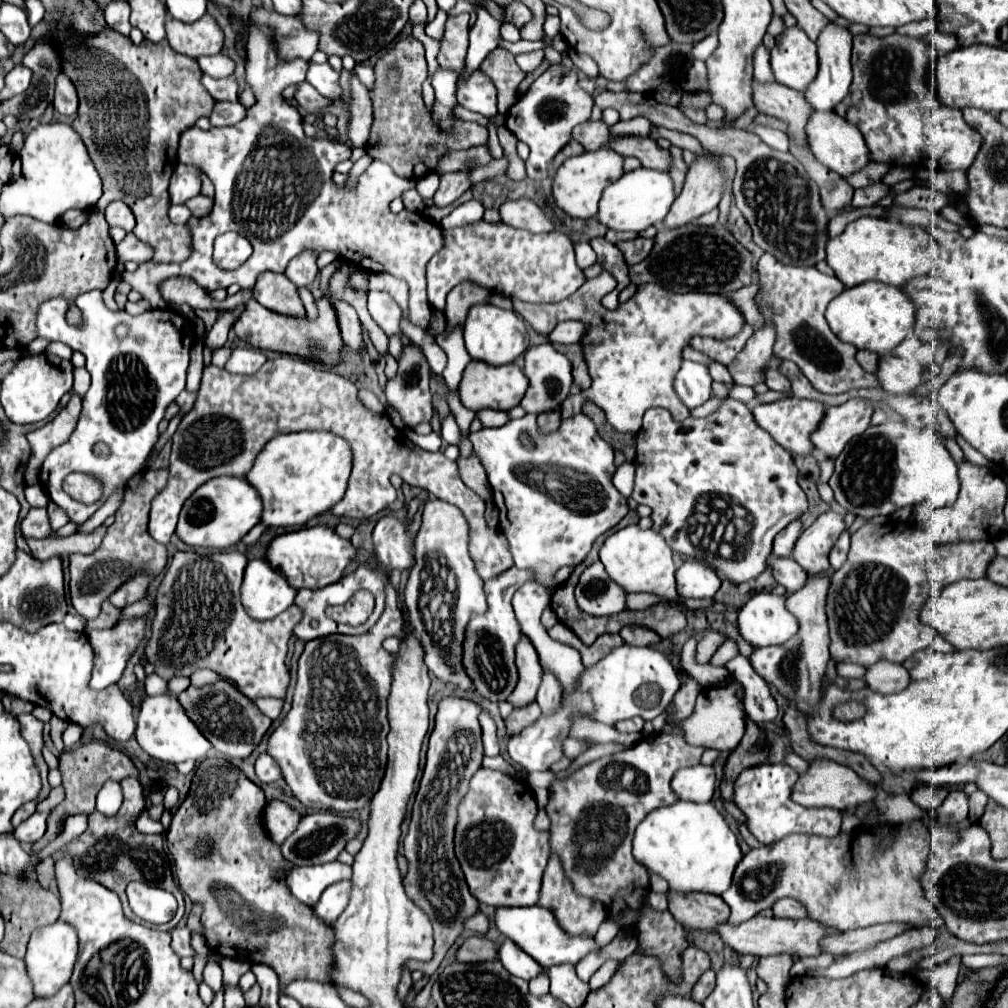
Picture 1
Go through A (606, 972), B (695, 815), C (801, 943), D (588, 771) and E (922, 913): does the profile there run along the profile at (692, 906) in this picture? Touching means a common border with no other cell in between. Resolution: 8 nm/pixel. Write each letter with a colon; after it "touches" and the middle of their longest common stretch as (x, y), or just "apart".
A: apart
B: touches (695, 891)
C: touches (719, 923)
D: touches (677, 920)
E: touches (727, 905)

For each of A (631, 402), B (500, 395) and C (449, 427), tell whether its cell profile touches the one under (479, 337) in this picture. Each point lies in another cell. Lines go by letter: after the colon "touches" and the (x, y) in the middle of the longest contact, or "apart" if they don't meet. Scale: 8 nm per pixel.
A: touches (523, 319)
B: touches (491, 364)
C: apart

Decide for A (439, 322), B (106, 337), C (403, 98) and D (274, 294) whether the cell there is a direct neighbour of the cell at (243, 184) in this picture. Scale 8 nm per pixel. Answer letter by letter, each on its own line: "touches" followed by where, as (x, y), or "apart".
A: touches (430, 319)
B: touches (160, 308)
C: touches (393, 169)
D: touches (266, 271)

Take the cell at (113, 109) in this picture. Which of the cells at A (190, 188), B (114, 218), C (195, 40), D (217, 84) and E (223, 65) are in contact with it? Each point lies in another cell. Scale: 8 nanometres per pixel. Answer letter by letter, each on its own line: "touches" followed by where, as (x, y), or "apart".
A: touches (168, 184)
B: touches (131, 211)
C: touches (178, 51)
D: touches (206, 89)
E: touches (199, 66)

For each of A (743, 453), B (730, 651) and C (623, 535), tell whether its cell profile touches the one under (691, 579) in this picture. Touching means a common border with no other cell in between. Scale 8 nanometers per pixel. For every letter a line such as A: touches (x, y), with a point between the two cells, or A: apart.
A: touches (705, 563)
B: apart
C: touches (675, 581)

